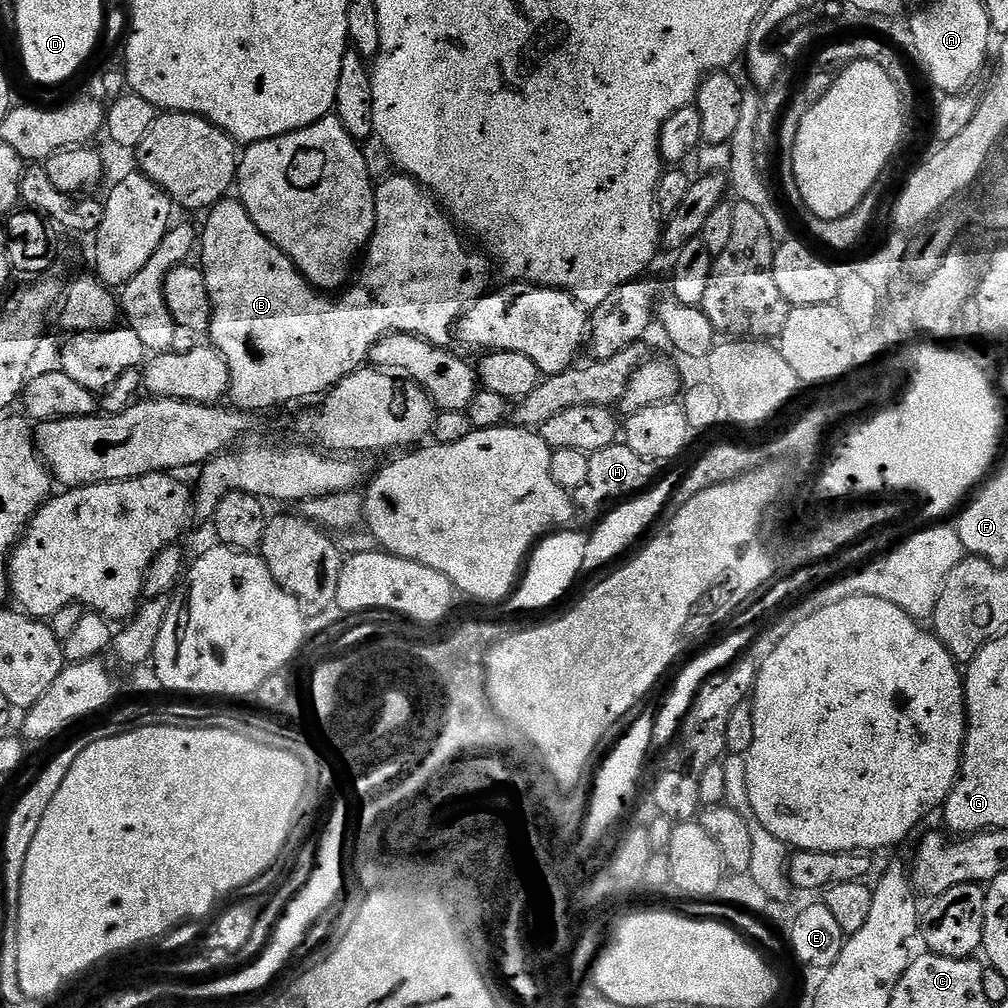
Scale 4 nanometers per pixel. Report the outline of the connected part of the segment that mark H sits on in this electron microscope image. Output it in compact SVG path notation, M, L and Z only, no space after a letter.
M623 442L611 444L591 453L588 461L590 462L588 476L584 484L578 486L578 490L574 493L575 515L582 523L588 524L587 526L603 520L609 512L613 512L623 502L640 496L657 479L657 465L634 454L634 450L630 450L630 446Z

